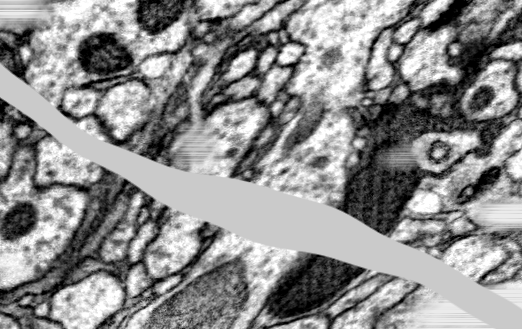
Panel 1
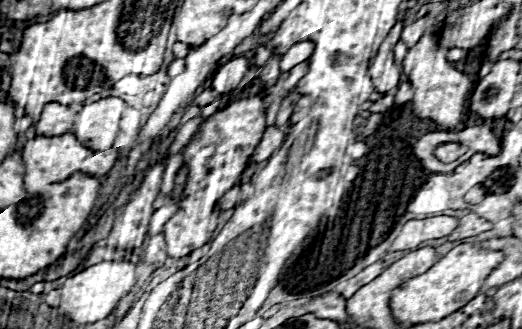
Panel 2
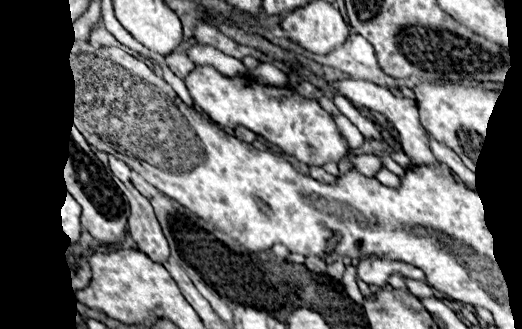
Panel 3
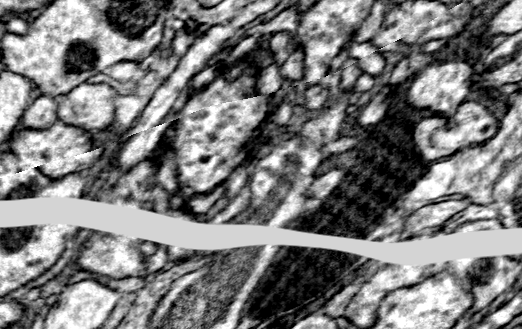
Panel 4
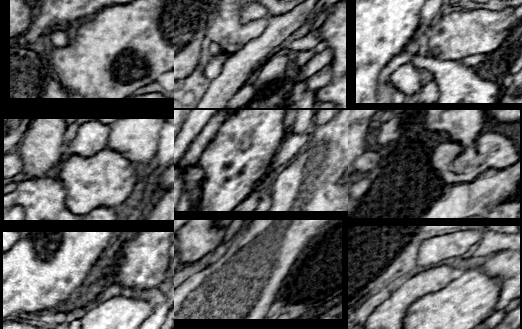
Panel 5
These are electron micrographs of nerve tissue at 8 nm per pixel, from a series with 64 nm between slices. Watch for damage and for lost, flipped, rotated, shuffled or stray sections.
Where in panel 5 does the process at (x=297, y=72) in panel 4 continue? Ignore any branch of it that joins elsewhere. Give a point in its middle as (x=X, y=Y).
(x=320, y=81)

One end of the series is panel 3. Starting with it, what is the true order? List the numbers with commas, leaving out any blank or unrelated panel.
3, 1, 2, 5, 4

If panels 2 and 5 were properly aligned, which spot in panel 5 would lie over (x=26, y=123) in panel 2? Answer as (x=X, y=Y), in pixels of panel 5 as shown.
(x=70, y=139)

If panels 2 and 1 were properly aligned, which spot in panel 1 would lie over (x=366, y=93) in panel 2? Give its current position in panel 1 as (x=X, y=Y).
(x=361, y=88)

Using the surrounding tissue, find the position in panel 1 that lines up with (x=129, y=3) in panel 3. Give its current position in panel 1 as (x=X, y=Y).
(x=78, y=316)

